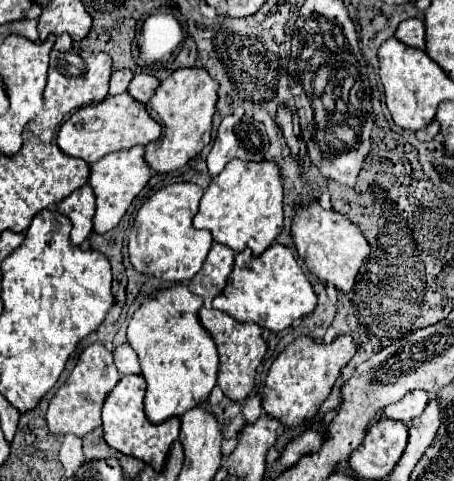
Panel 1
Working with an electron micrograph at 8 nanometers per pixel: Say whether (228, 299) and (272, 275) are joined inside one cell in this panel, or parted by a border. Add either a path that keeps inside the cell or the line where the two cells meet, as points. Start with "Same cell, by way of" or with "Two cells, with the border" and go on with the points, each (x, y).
Same cell, by way of (251, 290)

